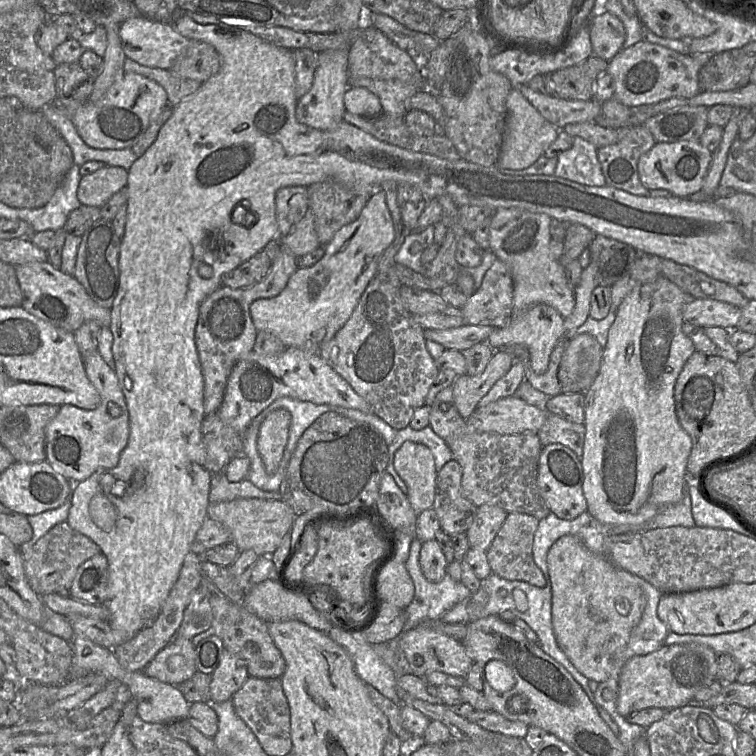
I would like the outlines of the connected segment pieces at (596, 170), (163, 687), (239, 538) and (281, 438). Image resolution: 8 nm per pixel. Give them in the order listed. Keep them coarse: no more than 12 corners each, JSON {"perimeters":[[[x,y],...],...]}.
{"perimeters":[[[579,136],[557,157],[554,176],[607,185],[597,147]],[[130,673],[124,680],[148,723],[187,717],[175,685]],[[282,500],[209,503],[240,551],[275,552],[295,513]],[[272,411],[261,423],[257,450],[267,473],[278,468],[291,413]]]}

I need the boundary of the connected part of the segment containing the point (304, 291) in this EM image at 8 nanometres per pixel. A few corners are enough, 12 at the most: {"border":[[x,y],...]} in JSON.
{"border":[[381,188],[250,306],[258,331],[320,352],[395,236]]}

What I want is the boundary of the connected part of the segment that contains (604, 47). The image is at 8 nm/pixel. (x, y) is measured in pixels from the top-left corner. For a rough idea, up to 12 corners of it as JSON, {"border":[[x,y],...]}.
{"border":[[595,4],[593,55],[609,62],[623,49],[621,20]]}

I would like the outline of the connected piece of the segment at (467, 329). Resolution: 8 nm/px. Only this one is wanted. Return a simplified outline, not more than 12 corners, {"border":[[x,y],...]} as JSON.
{"border":[[493,326],[424,331],[426,340],[462,351],[487,341]]}

